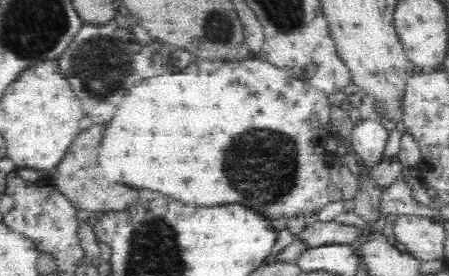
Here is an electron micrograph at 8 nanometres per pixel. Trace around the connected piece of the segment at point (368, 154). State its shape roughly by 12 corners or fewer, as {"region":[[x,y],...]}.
{"region":[[376,117],[360,119],[348,145],[361,166],[382,161],[390,131]]}

